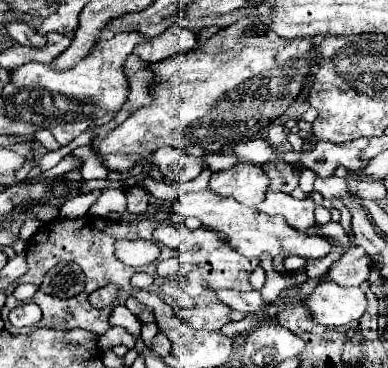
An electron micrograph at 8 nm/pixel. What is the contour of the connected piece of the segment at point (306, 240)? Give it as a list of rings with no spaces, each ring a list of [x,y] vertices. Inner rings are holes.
[[[211,190],[203,192],[193,192],[193,194],[183,194],[173,202],[173,212],[179,212],[181,216],[195,216],[201,220],[201,224],[209,230],[215,230],[223,234],[225,240],[229,240],[243,256],[251,258],[261,258],[261,254],[269,254],[271,258],[275,256],[301,256],[305,260],[319,260],[331,252],[331,240],[325,238],[323,234],[315,232],[299,232],[291,228],[283,216],[267,216],[255,208],[241,206],[239,202],[233,202],[233,198],[217,198]]]

